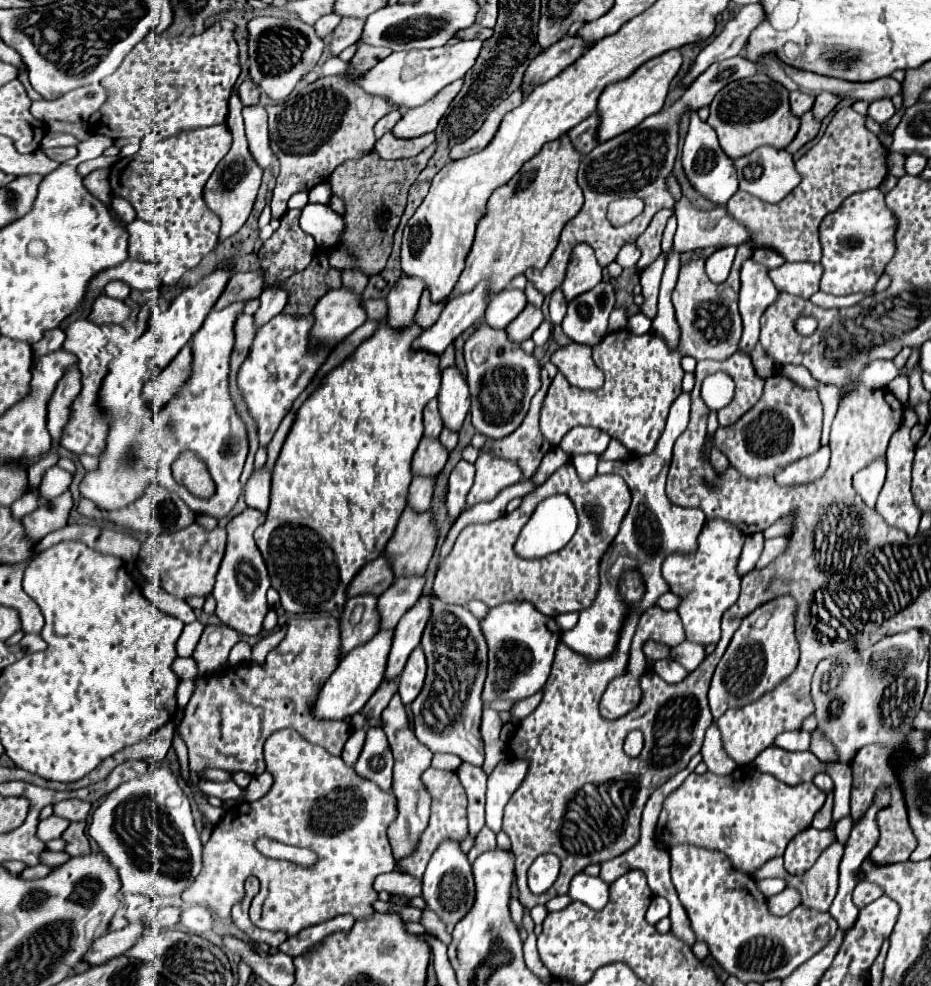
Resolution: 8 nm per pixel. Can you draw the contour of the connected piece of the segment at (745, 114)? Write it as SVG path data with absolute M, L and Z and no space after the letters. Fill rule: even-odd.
M758 71L754 77L728 83L710 103L710 117L706 123L716 131L722 151L734 161L762 145L788 147L798 131L800 119L790 113L788 91Z

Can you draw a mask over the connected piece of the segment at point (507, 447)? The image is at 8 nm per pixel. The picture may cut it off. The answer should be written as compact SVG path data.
M546 363L546 365L542 367L542 371L540 371L540 381L542 381L542 387L540 387L540 389L536 391L536 395L532 397L530 411L528 411L526 419L522 421L522 425L520 425L514 433L510 433L508 437L504 437L504 439L490 439L490 441L484 445L484 451L488 451L490 455L496 455L496 457L500 457L500 459L514 461L514 463L522 469L524 479L528 479L528 477L532 477L532 475L536 473L536 469L540 467L542 457L544 457L544 455L552 449L552 445L550 445L550 443L542 437L542 431L540 431L540 427L538 427L538 413L540 413L540 405L542 405L542 399L544 399L544 395L546 395L546 389L548 389L548 385L552 383L554 375L556 375L554 365L552 365L552 363Z

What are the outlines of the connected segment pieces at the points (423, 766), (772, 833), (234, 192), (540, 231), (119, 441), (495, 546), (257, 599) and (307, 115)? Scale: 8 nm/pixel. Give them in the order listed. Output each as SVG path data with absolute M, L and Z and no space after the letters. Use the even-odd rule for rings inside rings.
M396 693L390 701L390 705L382 711L382 721L384 721L384 733L390 741L392 753L394 753L394 783L392 783L392 791L398 799L398 819L388 827L388 837L390 837L390 845L392 851L396 855L396 859L406 857L414 851L414 845L418 843L422 831L428 825L428 817L430 817L430 795L426 793L420 775L430 767L430 759L432 759L432 751L428 751L428 747L424 747L416 735L412 735L410 723L408 723L408 713L404 703L400 701L400 695Z
M748 765L738 767L728 777L718 777L710 771L704 775L692 772L666 797L656 823L656 841L666 849L674 845L694 845L720 851L730 859L732 867L754 875L764 863L784 855L788 841L810 827L814 813L824 801L826 795L820 793L814 783L790 787Z
M232 91L230 103L228 103L228 119L226 119L226 125L228 125L228 129L232 133L232 147L226 153L226 157L218 163L218 167L214 169L214 173L210 175L208 183L204 185L206 207L212 213L216 213L220 223L222 223L222 227L220 227L220 241L232 237L246 223L246 219L248 219L248 215L252 211L252 205L254 205L260 181L262 181L262 169L254 163L254 159L252 159L252 155L248 151L248 141L244 137L244 123L242 123L240 111L242 111L242 103L238 99L238 93Z
M568 135L548 143L536 157L502 187L498 187L486 205L484 217L476 227L472 251L466 267L448 299L472 291L482 281L488 281L488 297L506 289L516 275L530 267L544 267L556 249L562 227L582 207L582 191L576 183L576 171L582 155L574 151Z
M232 303L222 311L212 309L208 313L208 319L192 337L192 373L188 381L182 385L178 395L170 399L156 415L148 405L144 405L138 421L134 421L132 415L112 419L106 447L98 457L98 467L94 471L86 471L80 483L82 497L94 501L100 509L114 511L128 507L128 503L134 503L134 499L140 497L148 485L156 483L180 495L180 499L184 499L184 503L196 515L206 513L222 519L234 509L242 493L238 477L248 453L246 429L228 393L228 365L230 351L234 347L234 321L242 311L242 305L244 303ZM184 451L196 453L196 457L206 463L208 473L216 483L216 493L208 501L190 495L188 489L180 487L172 477L170 467Z
M568 461L556 473L552 473L544 485L522 497L522 505L516 511L504 513L502 517L486 525L478 523L462 529L454 549L436 571L436 595L442 601L456 605L464 605L470 599L478 599L484 601L488 607L494 607L504 601L526 600L548 617L556 617L568 611L580 611L588 607L596 595L600 557L616 537L620 521L624 519L628 507L630 491L619 475L596 475L592 481L582 483L576 475L574 465ZM556 493L568 495L578 511L576 535L558 553L537 560L518 557L512 547L518 539L522 525L530 519L532 511L542 499Z
M244 509L240 515L236 515L234 519L230 519L230 523L226 525L228 531L228 545L226 545L226 553L220 565L220 571L216 575L216 585L214 585L214 599L216 599L216 615L218 619L240 631L246 635L258 635L262 631L262 621L268 613L268 603L266 603L266 591L270 587L270 575L266 569L266 563L256 547L254 541L254 531L258 529L258 525L262 525L266 519L266 515L262 511L256 509Z
M320 77L304 91L288 97L282 103L268 105L270 149L280 161L280 173L272 191L272 219L286 213L288 199L298 191L310 191L314 185L324 183L330 173L348 159L360 159L372 151L374 123L382 119L392 107L374 95L368 95L346 77Z

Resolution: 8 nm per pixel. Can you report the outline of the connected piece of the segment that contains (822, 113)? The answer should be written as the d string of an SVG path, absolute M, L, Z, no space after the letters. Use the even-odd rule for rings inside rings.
M822 93L820 97L816 97L816 103L814 103L814 107L812 107L812 115L816 117L816 121L822 121L836 105L838 105L838 97L836 95L830 95L830 93Z

